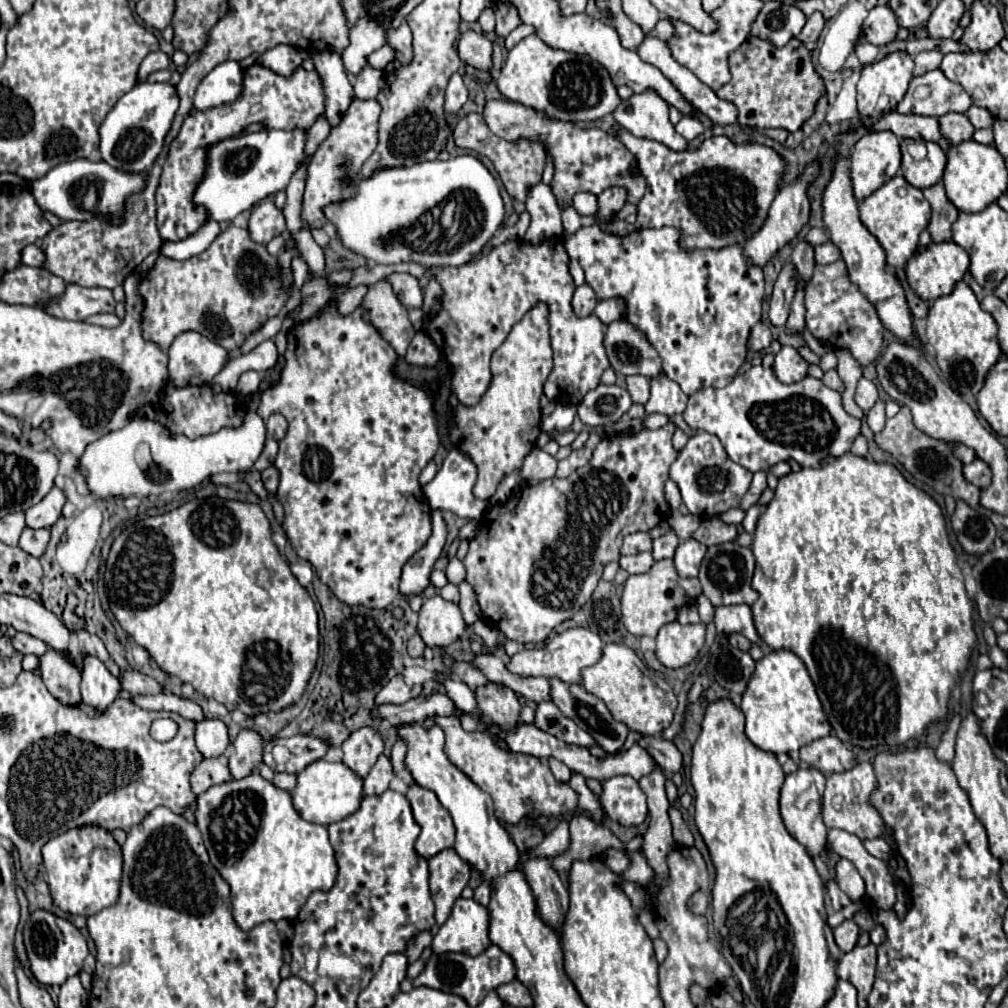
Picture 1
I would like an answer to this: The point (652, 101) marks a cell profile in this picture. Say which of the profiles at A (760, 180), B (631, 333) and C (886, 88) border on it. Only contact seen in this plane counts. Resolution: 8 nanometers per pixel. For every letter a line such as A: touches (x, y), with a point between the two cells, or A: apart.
A: touches (652, 140)
B: apart
C: apart

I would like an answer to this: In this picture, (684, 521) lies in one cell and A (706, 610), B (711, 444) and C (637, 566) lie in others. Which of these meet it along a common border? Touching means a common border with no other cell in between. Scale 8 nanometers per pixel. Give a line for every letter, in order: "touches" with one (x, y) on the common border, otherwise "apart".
A: apart
B: touches (695, 516)
C: apart

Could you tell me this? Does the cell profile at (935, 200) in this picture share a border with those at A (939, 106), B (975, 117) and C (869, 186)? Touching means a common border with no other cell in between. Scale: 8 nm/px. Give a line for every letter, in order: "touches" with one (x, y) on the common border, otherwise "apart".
A: apart
B: apart
C: apart

